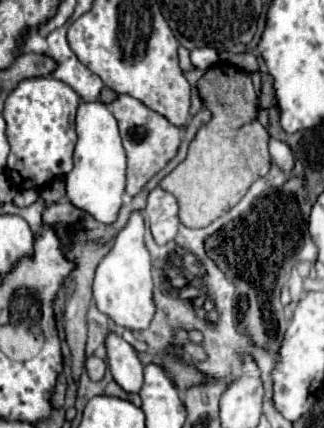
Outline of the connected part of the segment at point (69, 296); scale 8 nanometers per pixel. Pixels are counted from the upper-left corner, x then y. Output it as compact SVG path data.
M50 204L42 214L42 224L50 228L64 228L64 232L56 232L60 240L60 248L64 256L74 264L72 272L68 274L64 282L64 330L66 330L66 342L72 350L72 376L78 380L84 368L84 346L86 346L86 312L92 300L92 280L94 272L100 264L100 260L112 250L114 236L122 230L122 220L116 224L100 224L96 222L88 212L82 212L80 208L74 208L72 204Z

